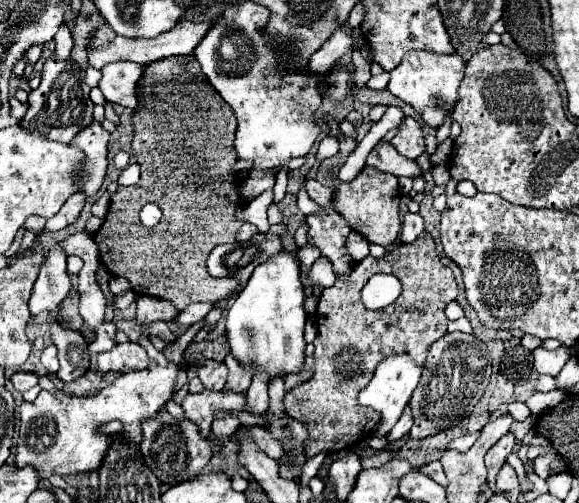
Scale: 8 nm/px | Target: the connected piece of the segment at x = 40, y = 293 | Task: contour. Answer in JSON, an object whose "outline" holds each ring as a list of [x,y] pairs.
{"outline":[[[60,244],[52,246],[46,262],[40,266],[38,280],[34,282],[30,296],[30,312],[40,312],[40,308],[48,312],[56,312],[60,302],[70,292],[70,278],[66,272],[66,254]]]}

